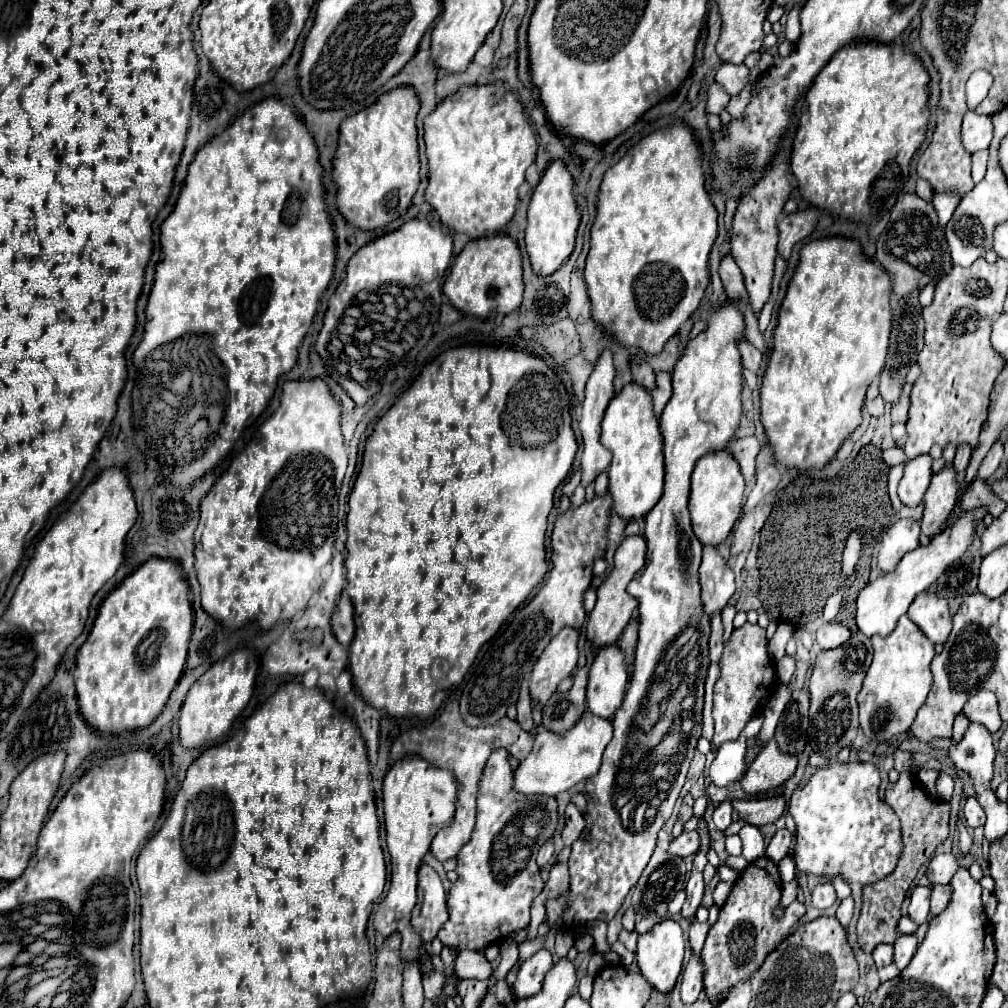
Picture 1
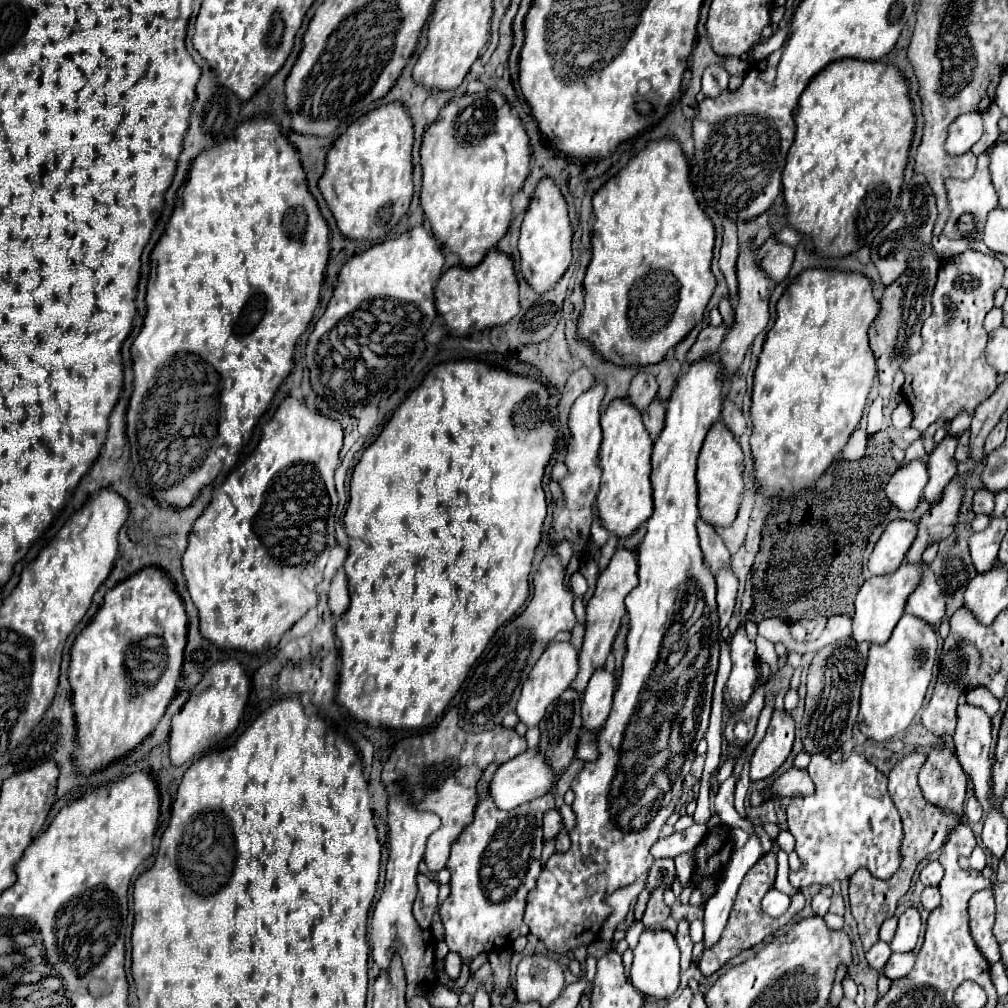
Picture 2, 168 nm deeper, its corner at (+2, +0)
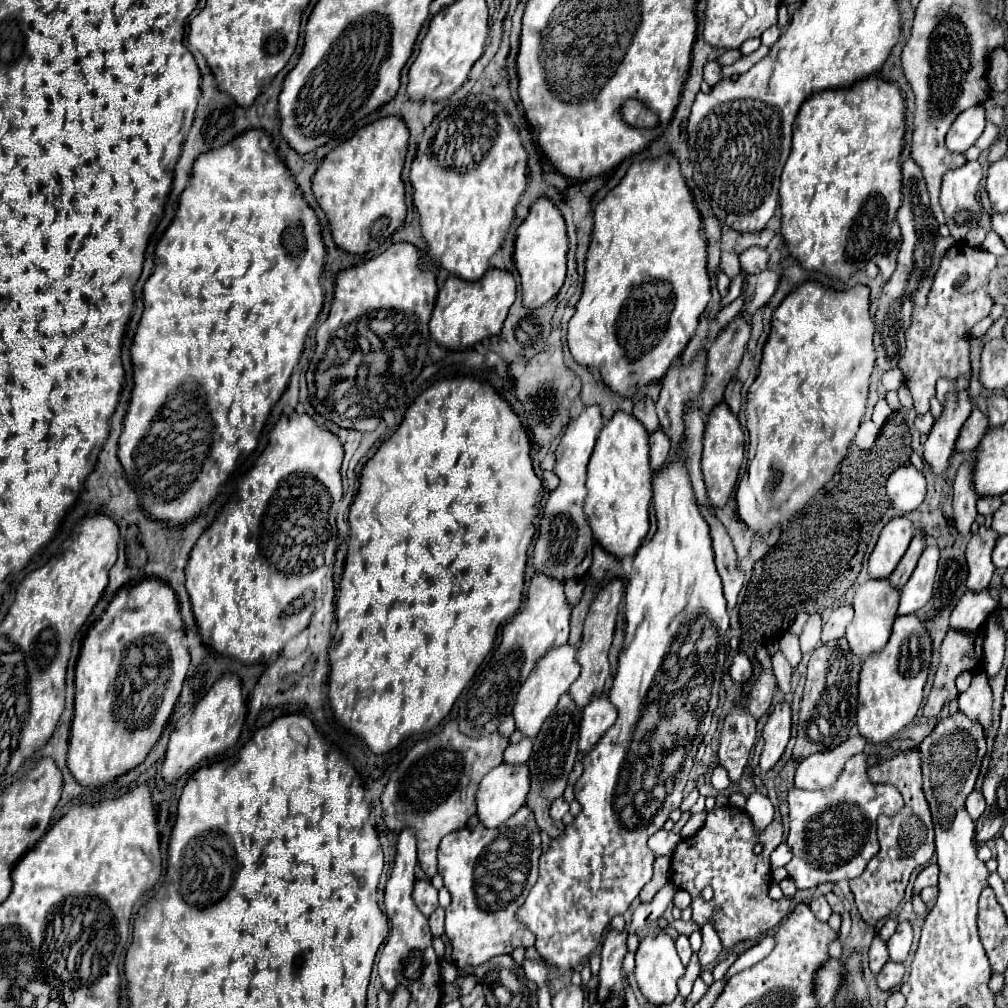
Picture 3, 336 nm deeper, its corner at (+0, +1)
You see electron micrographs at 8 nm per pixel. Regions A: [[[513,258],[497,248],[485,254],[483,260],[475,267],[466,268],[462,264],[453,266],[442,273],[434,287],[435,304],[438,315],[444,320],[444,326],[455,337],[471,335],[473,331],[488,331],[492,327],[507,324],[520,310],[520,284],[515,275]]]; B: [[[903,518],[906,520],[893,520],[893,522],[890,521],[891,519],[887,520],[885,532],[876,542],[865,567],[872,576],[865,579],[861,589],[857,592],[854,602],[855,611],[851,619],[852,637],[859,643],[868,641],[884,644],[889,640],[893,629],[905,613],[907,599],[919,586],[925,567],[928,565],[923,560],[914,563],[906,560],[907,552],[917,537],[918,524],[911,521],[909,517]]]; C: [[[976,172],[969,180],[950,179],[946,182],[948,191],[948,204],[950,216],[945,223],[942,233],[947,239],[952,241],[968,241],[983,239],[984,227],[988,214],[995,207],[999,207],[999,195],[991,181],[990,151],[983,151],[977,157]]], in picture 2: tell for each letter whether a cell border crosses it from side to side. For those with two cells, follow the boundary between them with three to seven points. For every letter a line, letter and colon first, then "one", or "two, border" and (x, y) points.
A: one
B: two, border (905, 559), (891, 573), (872, 575)
C: one

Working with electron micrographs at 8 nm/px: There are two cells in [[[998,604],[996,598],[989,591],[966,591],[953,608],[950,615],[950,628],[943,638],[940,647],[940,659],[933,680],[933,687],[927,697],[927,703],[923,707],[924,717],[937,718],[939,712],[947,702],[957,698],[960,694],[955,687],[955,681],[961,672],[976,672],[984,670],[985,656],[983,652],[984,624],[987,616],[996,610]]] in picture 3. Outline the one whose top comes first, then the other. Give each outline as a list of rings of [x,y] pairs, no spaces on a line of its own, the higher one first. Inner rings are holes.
[[[966,591],[950,615],[950,629],[961,632],[975,632],[984,628],[987,616],[996,610],[996,598],[989,591]]]
[[[949,628],[943,642],[941,642],[940,659],[932,683],[933,687],[931,687],[927,703],[922,710],[924,717],[937,718],[944,705],[960,695],[957,687],[955,687],[955,681],[961,672],[971,671],[974,673],[984,670],[983,635],[984,628],[979,628],[979,631],[975,632],[961,632]]]

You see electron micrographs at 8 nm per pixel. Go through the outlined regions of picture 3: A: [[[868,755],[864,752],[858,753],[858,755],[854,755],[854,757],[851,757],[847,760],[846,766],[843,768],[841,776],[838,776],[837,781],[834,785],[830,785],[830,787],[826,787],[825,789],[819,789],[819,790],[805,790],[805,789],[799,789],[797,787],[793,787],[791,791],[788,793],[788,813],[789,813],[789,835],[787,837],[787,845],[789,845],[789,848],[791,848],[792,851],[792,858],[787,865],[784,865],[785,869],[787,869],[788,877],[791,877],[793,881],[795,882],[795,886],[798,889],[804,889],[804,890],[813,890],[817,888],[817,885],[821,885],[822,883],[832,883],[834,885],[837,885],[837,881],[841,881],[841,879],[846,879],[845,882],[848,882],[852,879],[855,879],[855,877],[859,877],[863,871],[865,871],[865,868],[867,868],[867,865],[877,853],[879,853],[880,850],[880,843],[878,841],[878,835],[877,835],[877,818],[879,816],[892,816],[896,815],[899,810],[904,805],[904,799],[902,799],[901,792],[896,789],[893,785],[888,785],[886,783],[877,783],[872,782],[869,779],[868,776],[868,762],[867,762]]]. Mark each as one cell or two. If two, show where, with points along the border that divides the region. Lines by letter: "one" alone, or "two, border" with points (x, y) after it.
A: one

